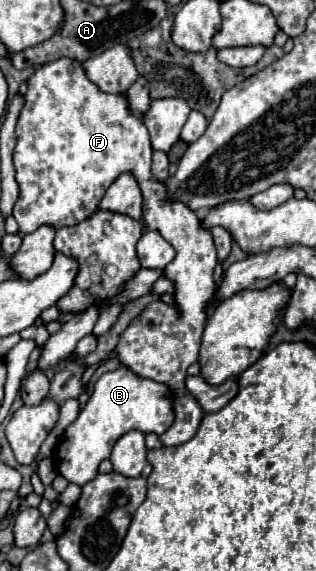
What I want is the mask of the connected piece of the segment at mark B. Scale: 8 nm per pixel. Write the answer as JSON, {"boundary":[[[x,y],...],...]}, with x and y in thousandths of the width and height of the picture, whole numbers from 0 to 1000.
{"boundary":[[[399,641],[323,655],[297,673],[297,687],[285,690],[253,729],[209,750],[165,795],[165,802],[177,802],[184,809],[184,827],[215,844],[266,851],[272,844],[310,834],[316,809],[348,802],[361,774],[399,757],[437,753],[456,760],[468,757],[487,757],[500,764],[519,760],[551,739],[544,701],[532,690],[538,683],[525,673],[443,662]]]}

